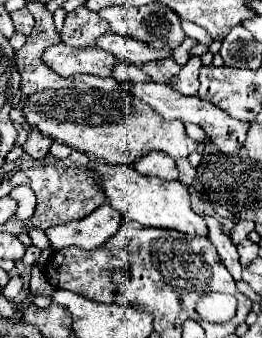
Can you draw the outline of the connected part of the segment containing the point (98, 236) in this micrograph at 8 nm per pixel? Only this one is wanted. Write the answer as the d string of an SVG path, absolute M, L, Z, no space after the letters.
M109 203L97 207L89 217L81 221L69 221L69 225L55 225L47 229L45 235L53 249L63 247L81 247L81 249L97 249L101 247L121 225L121 215Z

